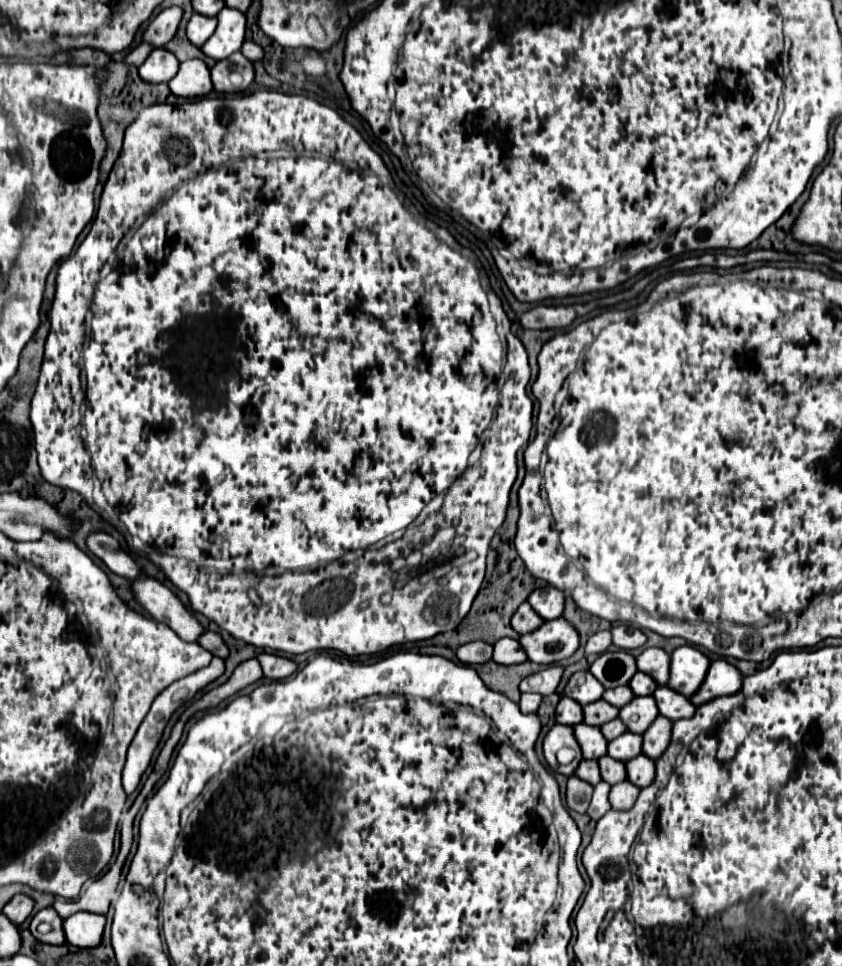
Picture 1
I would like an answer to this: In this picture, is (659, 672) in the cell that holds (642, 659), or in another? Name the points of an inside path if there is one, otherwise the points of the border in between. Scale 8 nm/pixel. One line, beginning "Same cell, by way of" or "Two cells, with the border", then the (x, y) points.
Same cell, by way of (665, 667)

